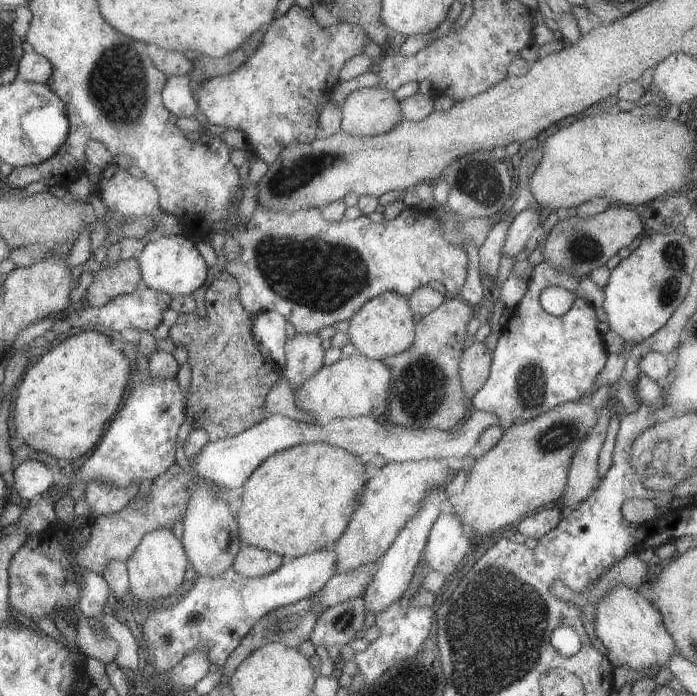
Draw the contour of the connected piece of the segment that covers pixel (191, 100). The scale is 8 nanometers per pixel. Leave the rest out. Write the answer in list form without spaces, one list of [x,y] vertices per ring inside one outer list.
[[[187,75],[166,77],[160,97],[163,106],[176,118],[191,118],[197,111],[194,91],[190,88]]]

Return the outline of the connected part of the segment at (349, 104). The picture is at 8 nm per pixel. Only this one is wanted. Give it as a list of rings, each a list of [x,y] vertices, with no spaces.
[[[364,87],[350,92],[340,106],[340,130],[351,136],[389,132],[401,119],[399,101],[383,88]]]

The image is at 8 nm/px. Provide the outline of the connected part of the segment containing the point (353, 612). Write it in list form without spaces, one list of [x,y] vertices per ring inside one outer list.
[[[362,597],[327,607],[318,614],[315,625],[309,633],[309,639],[315,647],[317,645],[325,649],[332,646],[341,647],[359,636],[365,613]]]

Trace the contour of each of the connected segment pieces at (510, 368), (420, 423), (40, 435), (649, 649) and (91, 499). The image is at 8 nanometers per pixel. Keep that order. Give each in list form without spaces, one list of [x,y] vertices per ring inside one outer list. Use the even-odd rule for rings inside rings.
[[[542,261],[531,270],[527,287],[519,302],[510,310],[510,316],[502,326],[501,335],[492,351],[492,360],[485,384],[470,398],[471,409],[489,412],[497,416],[497,425],[507,430],[510,425],[534,419],[563,402],[577,401],[583,395],[596,391],[595,380],[601,372],[608,352],[603,337],[597,330],[597,317],[590,302],[575,297],[571,308],[562,315],[547,314],[539,302],[539,293],[548,286],[556,286],[574,292],[581,278],[571,276],[567,270],[555,270],[549,262]]]
[[[459,296],[445,298],[435,310],[423,315],[415,323],[415,338],[409,348],[381,360],[391,374],[391,382],[387,390],[387,411],[384,417],[386,421],[411,430],[421,428],[421,430],[451,431],[465,420],[470,410],[465,408],[465,396],[462,391],[458,364],[465,342],[469,340],[465,326],[470,319],[471,305]]]
[[[82,331],[67,337],[63,342],[46,351],[37,362],[26,370],[17,387],[13,406],[13,428],[24,443],[33,450],[41,450],[60,462],[69,462],[83,456],[89,448],[97,446],[103,426],[117,414],[119,402],[129,380],[129,360],[113,345],[114,339],[98,331]]]
[[[617,584],[597,600],[594,626],[596,635],[607,650],[605,656],[612,667],[621,666],[635,671],[658,668],[659,674],[655,677],[657,680],[667,674],[667,660],[676,651],[672,636],[665,630],[659,612],[631,586]]]
[[[89,482],[84,494],[90,515],[103,516],[103,514],[121,510],[131,498],[134,498],[138,489],[139,484],[131,484],[127,488],[117,488],[117,486],[109,486],[109,484]]]

